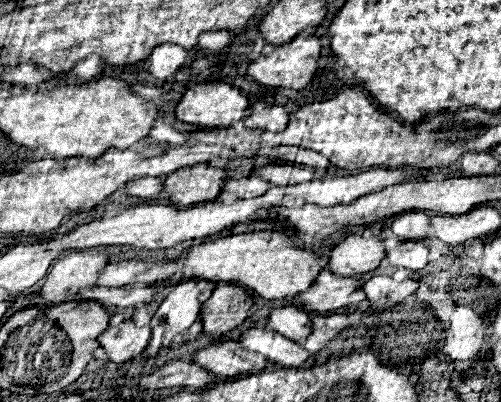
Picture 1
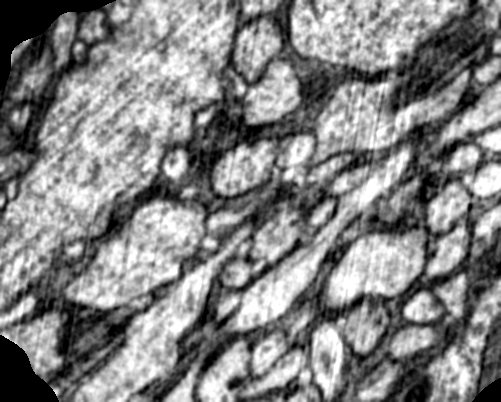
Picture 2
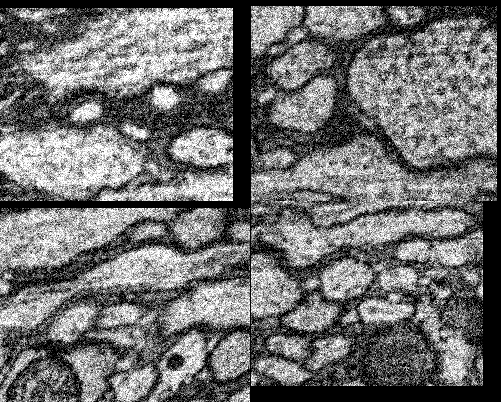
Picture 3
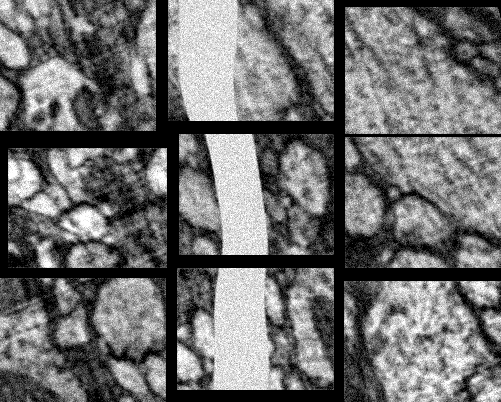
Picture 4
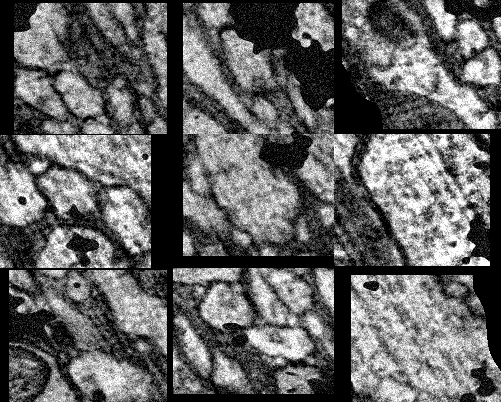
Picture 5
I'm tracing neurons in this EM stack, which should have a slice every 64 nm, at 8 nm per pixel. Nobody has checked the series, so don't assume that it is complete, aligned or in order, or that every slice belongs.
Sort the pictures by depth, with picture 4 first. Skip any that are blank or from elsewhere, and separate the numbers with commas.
4, 5, 2, 1, 3

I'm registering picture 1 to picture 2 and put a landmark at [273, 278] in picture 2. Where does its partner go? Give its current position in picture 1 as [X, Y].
[180, 213]

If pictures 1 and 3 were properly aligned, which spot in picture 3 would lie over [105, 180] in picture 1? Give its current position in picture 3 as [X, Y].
[119, 220]

